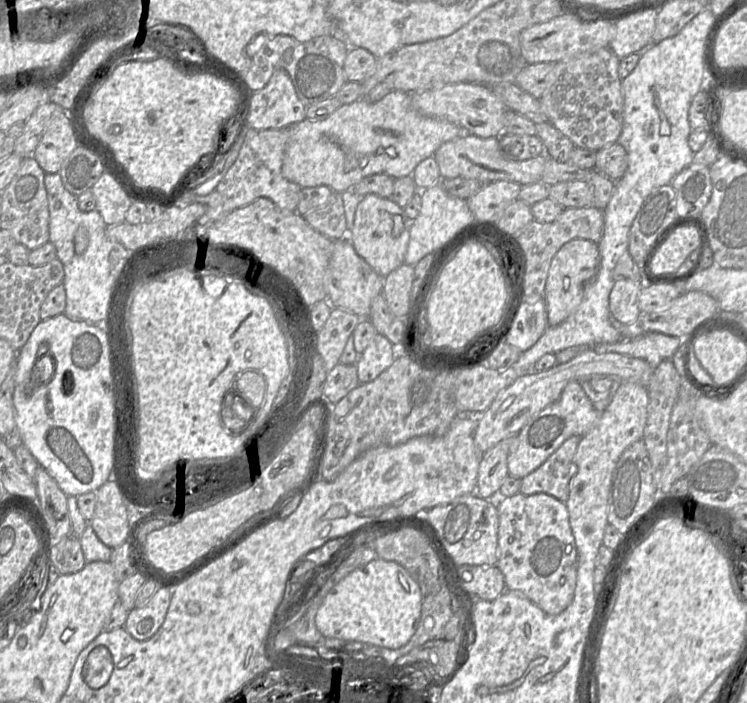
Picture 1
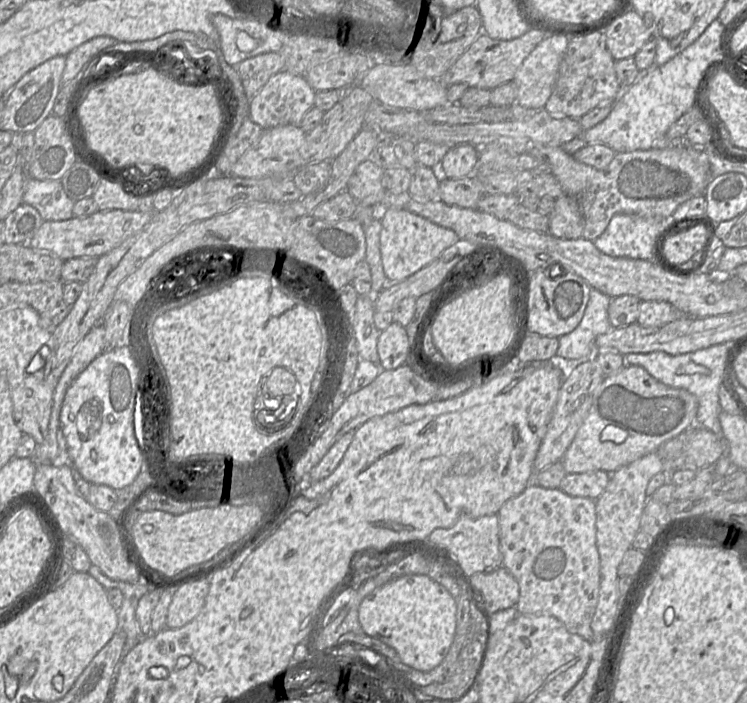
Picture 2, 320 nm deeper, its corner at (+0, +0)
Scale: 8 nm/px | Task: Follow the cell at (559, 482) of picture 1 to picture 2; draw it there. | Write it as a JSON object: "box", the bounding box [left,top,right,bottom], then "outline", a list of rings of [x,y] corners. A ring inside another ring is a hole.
{"box":[559,470,611,500],"outline":[[[604,470],[567,473],[559,488],[571,496],[596,500],[605,490],[611,473]]]}

